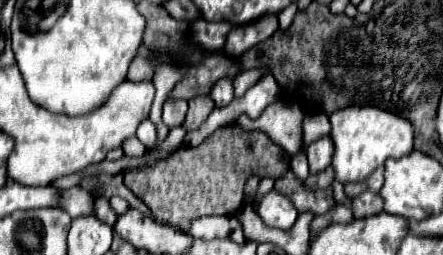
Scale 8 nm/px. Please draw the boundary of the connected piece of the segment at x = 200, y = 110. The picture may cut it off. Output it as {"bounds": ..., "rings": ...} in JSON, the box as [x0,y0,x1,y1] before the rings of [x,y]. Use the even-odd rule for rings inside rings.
{"bounds":[183,95,215,131],"rings":[[[199,95],[189,99],[189,111],[187,111],[187,117],[183,121],[183,127],[193,131],[193,129],[199,129],[201,123],[209,117],[209,113],[213,111],[215,103],[213,101],[199,101]]]}

